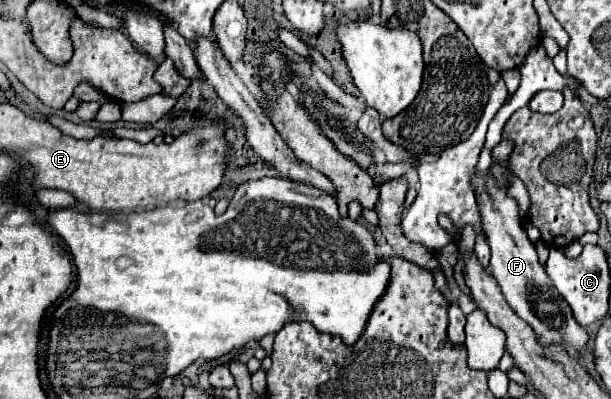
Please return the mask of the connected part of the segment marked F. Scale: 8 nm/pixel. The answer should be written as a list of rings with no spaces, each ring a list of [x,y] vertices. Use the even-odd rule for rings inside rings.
[[[488,173],[488,181],[484,183],[480,175],[474,175],[474,189],[478,193],[480,211],[482,211],[482,229],[488,237],[488,245],[492,251],[490,259],[490,273],[498,281],[508,305],[520,315],[536,333],[538,343],[542,347],[550,345],[564,345],[572,347],[576,351],[586,349],[588,345],[588,331],[574,319],[570,305],[558,295],[556,287],[552,287],[550,277],[538,263],[538,255],[534,249],[534,243],[528,239],[526,231],[520,223],[518,203],[514,199],[506,197],[504,187],[498,187]]]

